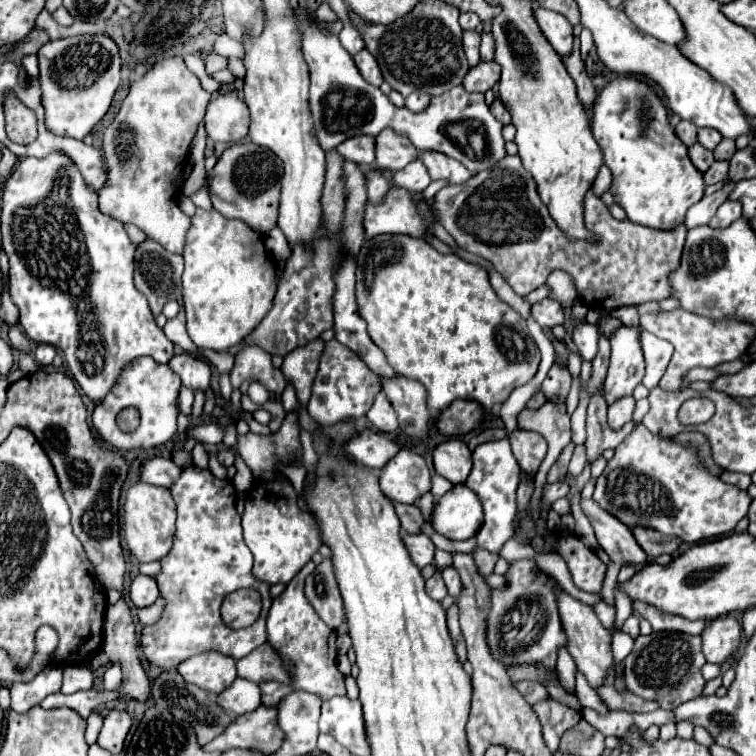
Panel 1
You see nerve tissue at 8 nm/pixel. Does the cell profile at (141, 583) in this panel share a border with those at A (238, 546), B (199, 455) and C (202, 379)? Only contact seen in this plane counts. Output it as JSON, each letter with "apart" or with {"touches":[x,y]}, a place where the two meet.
{"A":{"touches":[158,586]},"B":"apart","C":"apart"}

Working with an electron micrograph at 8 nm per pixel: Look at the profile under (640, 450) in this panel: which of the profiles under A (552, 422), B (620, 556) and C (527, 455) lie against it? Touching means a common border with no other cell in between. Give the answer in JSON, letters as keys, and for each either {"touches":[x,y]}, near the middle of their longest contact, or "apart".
{"A":"apart","B":{"touches":[610,512]},"C":"apart"}

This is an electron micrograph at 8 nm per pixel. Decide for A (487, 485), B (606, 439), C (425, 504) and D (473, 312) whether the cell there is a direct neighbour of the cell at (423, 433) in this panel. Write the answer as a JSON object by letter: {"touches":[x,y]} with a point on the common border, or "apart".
{"A":"apart","B":"apart","C":"apart","D":{"touches":[421,384]}}

